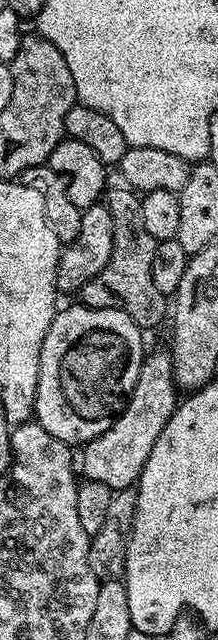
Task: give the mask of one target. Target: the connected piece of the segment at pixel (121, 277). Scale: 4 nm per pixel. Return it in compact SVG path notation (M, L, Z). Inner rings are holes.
M127 185L119 186L114 189L112 187L106 195L110 215L114 217L114 249L110 253L110 261L106 265L106 269L102 269L102 273L98 273L98 277L86 281L86 285L78 293L78 299L83 306L94 309L118 309L129 315L141 329L156 327L163 319L165 322L170 311L169 300L162 293L158 293L158 288L154 285L154 276L150 274L150 268L154 261L154 249L158 240L150 237L150 233L142 221L140 195Z

